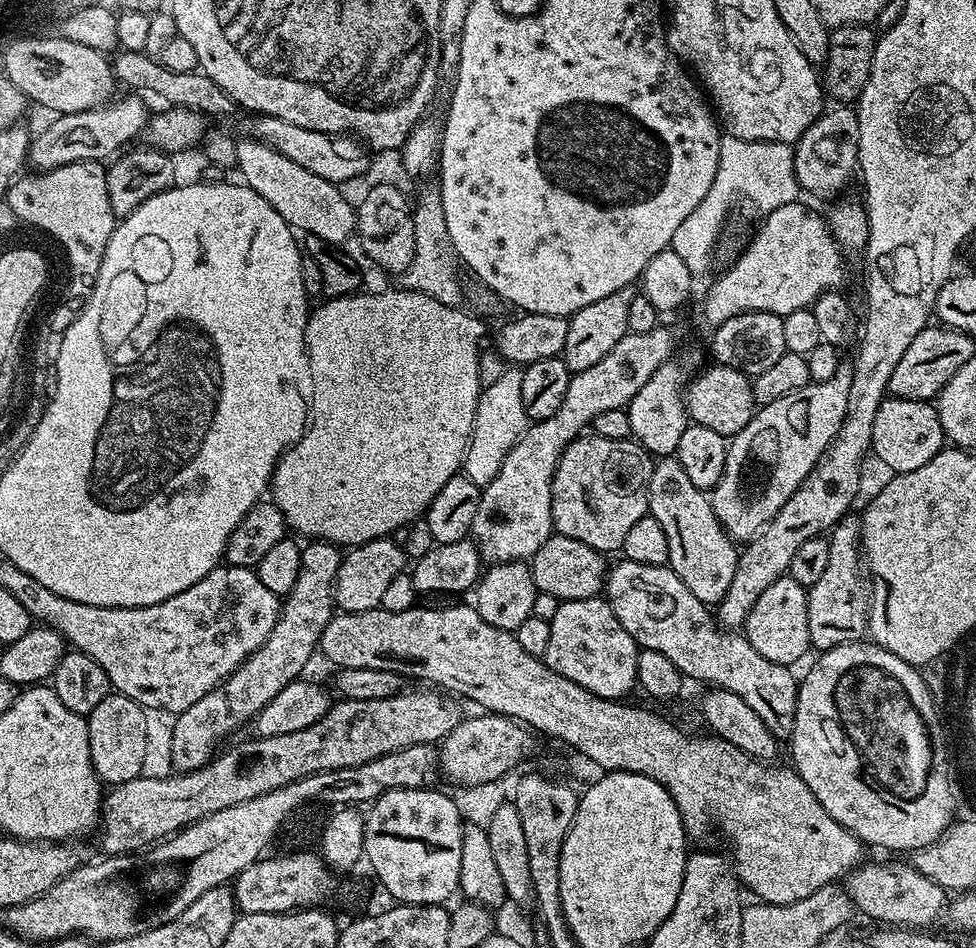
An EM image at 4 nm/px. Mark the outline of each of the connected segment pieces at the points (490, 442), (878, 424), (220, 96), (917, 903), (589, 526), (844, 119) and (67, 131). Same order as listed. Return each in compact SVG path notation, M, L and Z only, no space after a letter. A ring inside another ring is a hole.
M518 366L507 367L498 378L481 389L475 410L474 430L462 465L463 473L481 488L497 476L506 454L520 440L521 434L528 425L525 407L522 404L523 372Z
M889 395L878 406L878 412L874 414L874 434L870 452L889 468L889 473L918 470L918 466L926 466L926 462L930 462L930 458L944 451L945 447L944 431L942 424L938 422L935 403Z
M125 52L117 53L112 60L113 72L117 81L128 90L139 90L141 93L153 92L156 96L161 96L165 105L173 108L186 108L195 112L203 112L207 117L228 116L231 112L235 113L237 107L235 102L202 71L187 72L186 74L174 74L166 70L159 62L159 59L153 58L149 53ZM136 88L141 88L136 89ZM144 91L144 92L143 92Z
M861 863L859 866L847 873L846 891L848 897L852 899L853 909L864 916L869 916L872 920L877 920L880 926L899 926L907 930L924 930L935 922L946 908L946 892L940 888L926 874L922 874L917 868L913 868L911 863L904 864L868 864Z
M581 434L571 440L562 454L552 479L552 526L559 535L586 542L594 550L619 553L638 518L649 515L648 483L653 457L635 439L611 440L595 434Z
M837 105L827 109L816 118L796 141L795 176L801 189L822 198L833 199L841 192L859 165L857 158L858 118L856 108L851 105Z
M136 94L126 95L128 96L124 98L115 97L108 103L90 110L59 115L47 131L29 141L27 159L29 165L32 164L33 169L37 171L48 171L76 161L99 160L102 162L111 159L126 146L124 144L139 133L140 135L143 133L150 119L150 112L147 112L145 104L140 100L142 98Z

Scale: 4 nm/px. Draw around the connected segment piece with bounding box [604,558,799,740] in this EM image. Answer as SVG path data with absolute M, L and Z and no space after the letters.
M619 559L605 575L604 596L637 647L658 650L687 679L708 682L711 687L738 694L778 740L791 735L799 688L793 671L758 654L743 633L723 630L713 611L691 593L672 568Z

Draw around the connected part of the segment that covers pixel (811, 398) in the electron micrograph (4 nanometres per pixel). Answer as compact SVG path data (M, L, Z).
M841 362L836 373L826 382L810 382L802 386L802 390L794 390L774 402L763 405L753 412L750 422L738 435L727 441L728 453L726 466L722 470L722 478L716 487L711 489L712 509L724 532L734 542L747 542L756 539L763 528L786 506L790 494L802 486L806 474L814 470L814 462L822 458L822 450L830 446L834 434L838 434L838 426L842 426L842 418L846 418L846 402L850 398L850 382L852 369Z

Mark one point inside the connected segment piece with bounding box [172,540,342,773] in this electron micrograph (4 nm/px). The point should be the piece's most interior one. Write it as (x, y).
(308, 608)

